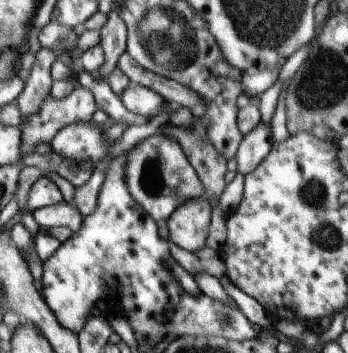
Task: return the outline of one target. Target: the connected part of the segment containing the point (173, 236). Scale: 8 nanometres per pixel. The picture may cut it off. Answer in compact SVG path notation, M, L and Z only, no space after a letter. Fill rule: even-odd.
M204 196L185 200L170 213L165 220L168 240L190 252L203 246L212 209L207 199Z

